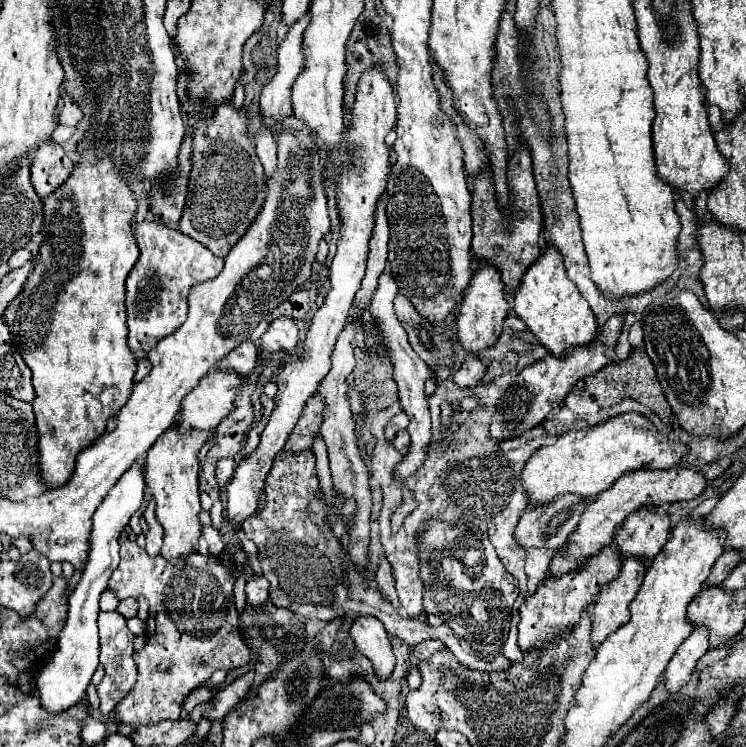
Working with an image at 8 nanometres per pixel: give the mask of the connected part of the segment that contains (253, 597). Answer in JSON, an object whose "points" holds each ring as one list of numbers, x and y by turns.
{"points":[[254,577,252,581,246,583,246,597,248,597,248,605,264,605,264,601,268,601,268,581,264,577]]}

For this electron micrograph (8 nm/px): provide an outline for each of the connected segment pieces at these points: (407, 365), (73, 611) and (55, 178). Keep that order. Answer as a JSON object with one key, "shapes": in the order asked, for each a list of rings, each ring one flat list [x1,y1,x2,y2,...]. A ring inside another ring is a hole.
{"shapes":[[[382,275,378,279,378,289,370,301,370,315,376,319,378,327,382,329,382,343,390,349,392,353,392,363,394,363,394,381,398,385,398,391,400,391,400,405,404,409,404,413,410,417,410,425,408,425,408,433,412,437,412,443,410,443,410,451,404,455,404,459,396,465,394,469,394,477,398,481,404,481,408,477,412,477,420,465,424,465,424,457,428,455,428,449,430,449,430,439,432,439,432,433,430,433,430,411,428,411,428,397,424,393,424,381,430,379,434,373,428,365,424,365,424,361,420,361,420,357,416,355,416,351,410,347,408,343,408,337,406,337,406,331,402,329,400,321,396,319,394,315,394,309,392,309,392,301,398,293,398,287,396,283,392,281,390,275]],[[140,463,132,465,128,473,120,477,120,481,110,489,102,505,92,517,92,533,88,539,88,561,82,573,80,583,76,585,74,593,70,595,70,609,66,625,58,637,56,653,48,665,36,677,36,691,40,695,40,705,50,715,60,715,70,707,78,705,86,697,86,689,94,671,98,669,98,625,96,617,100,613,98,601,102,591,108,587,108,579,118,565,118,537,124,531,124,525,130,517,140,509,142,495,144,495,144,469]],[[48,139,34,151,32,159,32,185,36,193,40,197,48,197,68,179,72,169,74,163,70,161,62,145]]]}

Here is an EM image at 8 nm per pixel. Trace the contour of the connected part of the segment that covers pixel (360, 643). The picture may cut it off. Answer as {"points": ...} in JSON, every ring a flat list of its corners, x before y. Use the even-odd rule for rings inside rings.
{"points":[[358,615,350,627,350,637,354,639,354,645,360,649,360,653,364,653,374,663,376,675,386,679,392,673,396,659,390,647,390,637,380,619,372,615]]}

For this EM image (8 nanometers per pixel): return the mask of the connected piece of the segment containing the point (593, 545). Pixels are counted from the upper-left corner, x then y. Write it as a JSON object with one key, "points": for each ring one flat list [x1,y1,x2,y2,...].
{"points":[[670,467,670,469,638,469,620,477,612,487,602,491,584,511,584,517,578,529,572,533,566,549,556,551,550,561,548,575,562,575,570,569,578,569,586,563,590,555,596,555,604,545,612,543,616,529,624,523,624,517,644,505,670,505,674,501,690,501,706,489,706,477,686,467]]}

